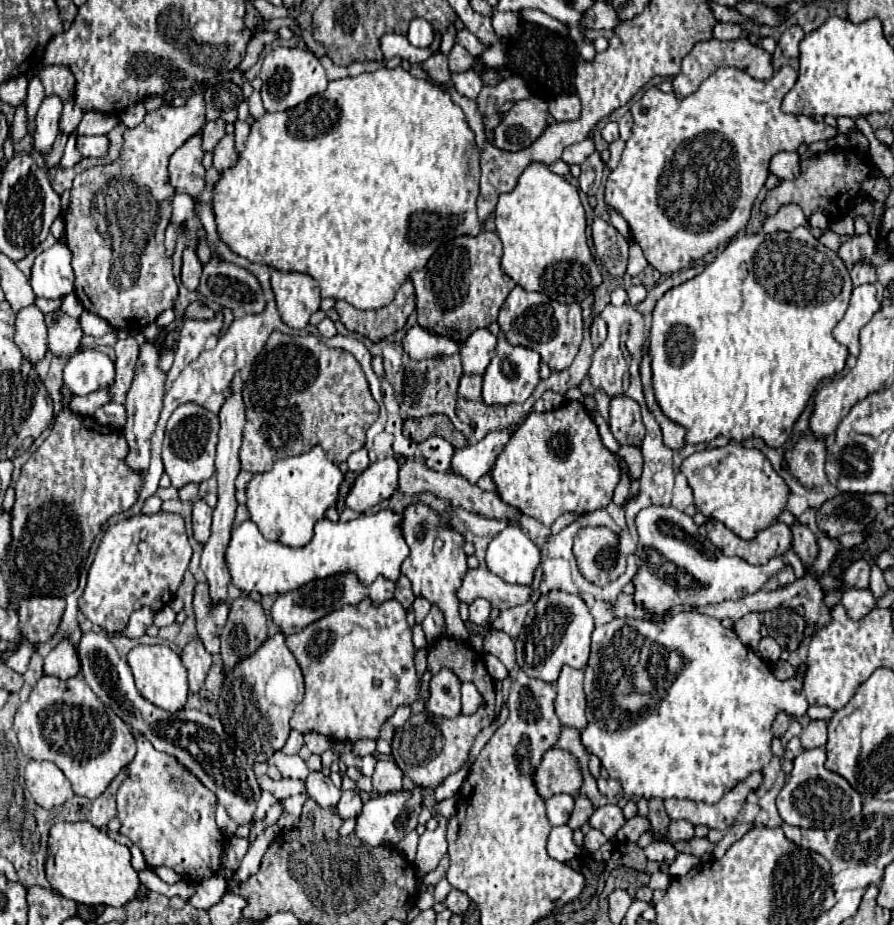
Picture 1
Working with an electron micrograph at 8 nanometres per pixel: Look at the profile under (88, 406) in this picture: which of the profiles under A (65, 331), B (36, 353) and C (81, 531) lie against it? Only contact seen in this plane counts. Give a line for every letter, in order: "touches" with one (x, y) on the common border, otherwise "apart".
A: apart
B: apart
C: touches (79, 414)

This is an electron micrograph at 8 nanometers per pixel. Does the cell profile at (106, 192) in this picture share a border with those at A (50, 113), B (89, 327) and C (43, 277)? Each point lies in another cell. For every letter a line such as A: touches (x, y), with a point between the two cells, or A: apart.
A: apart
B: touches (101, 318)
C: touches (71, 265)

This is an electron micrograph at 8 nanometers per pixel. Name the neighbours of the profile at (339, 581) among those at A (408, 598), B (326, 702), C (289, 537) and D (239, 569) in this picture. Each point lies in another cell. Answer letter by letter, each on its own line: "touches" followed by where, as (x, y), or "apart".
A: touches (394, 589)
B: touches (341, 608)
C: apart
D: touches (340, 572)

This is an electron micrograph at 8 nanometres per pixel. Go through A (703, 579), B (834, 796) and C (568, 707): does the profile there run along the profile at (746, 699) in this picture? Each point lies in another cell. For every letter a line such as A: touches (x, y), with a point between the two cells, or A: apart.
A: touches (654, 621)
B: apart
C: touches (585, 698)

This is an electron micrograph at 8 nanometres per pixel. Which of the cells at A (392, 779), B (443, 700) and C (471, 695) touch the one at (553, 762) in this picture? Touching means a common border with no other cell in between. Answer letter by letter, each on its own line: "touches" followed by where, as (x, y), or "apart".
A: apart
B: apart
C: apart

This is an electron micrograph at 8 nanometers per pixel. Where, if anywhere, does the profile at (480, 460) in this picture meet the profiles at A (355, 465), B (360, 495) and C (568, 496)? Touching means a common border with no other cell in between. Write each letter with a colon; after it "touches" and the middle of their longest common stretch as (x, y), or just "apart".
A: apart
B: apart
C: touches (503, 447)

